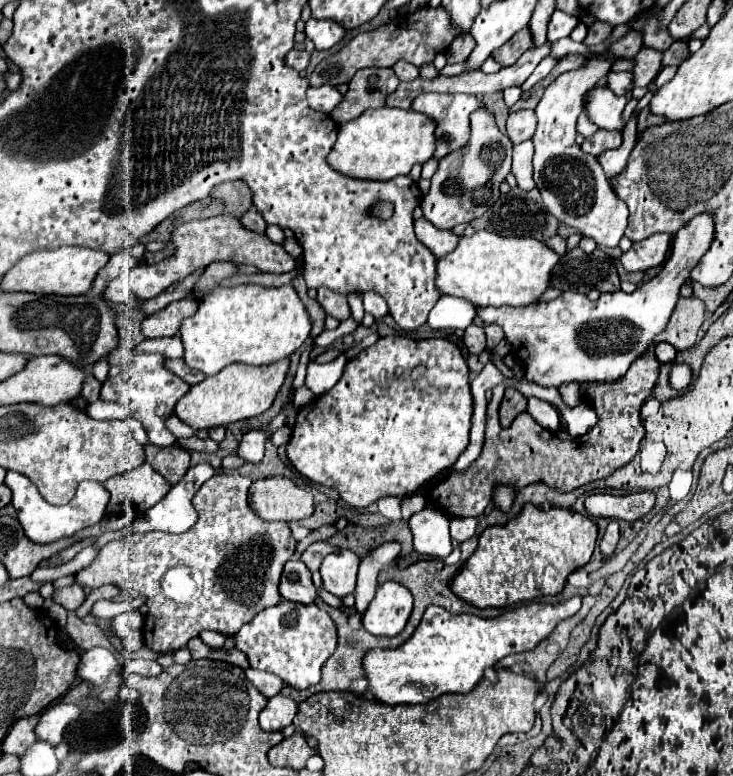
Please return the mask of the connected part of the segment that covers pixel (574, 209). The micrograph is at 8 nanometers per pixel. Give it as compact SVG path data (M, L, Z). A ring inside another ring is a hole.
M591 59L585 69L563 73L553 81L553 85L545 89L539 105L535 107L539 125L533 135L533 167L537 189L541 191L543 203L549 213L553 213L561 223L579 229L581 235L595 239L597 245L617 247L627 227L627 205L611 191L597 159L585 155L575 143L575 123L585 95L589 89L593 89L597 79L607 75L609 69L611 63L603 59Z

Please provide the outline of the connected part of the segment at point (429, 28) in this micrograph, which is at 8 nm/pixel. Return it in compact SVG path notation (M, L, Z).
M421 7L413 11L411 15L399 15L393 17L389 23L379 25L373 31L365 31L355 35L343 49L323 59L315 71L309 77L309 85L321 87L321 85L343 85L353 79L353 75L359 69L365 67L393 67L397 61L407 61L417 67L423 63L433 63L435 55L445 53L445 49L453 43L455 37L459 37L457 27L453 27L453 21L449 21L449 13L443 7Z

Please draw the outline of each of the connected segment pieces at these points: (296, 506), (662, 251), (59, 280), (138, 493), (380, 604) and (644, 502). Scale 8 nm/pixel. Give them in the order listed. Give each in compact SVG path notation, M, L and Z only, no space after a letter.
M269 477L253 481L249 487L249 505L263 521L299 521L313 513L313 495L305 489L299 489L287 477Z
M655 233L643 241L633 243L633 247L623 253L621 263L627 271L647 271L651 267L661 265L673 243L673 233Z
M59 247L59 249L41 249L25 255L13 269L9 269L1 281L1 291L25 291L25 293L39 293L39 295L85 295L91 291L93 279L109 261L105 251L85 249L85 247Z
M141 465L123 475L115 475L103 485L111 493L109 513L113 515L123 515L125 511L141 515L171 489L151 465Z
M387 581L377 587L377 595L363 615L363 627L377 637L399 635L413 611L413 595L407 587Z
M639 491L631 495L589 495L585 499L585 509L593 517L607 517L607 519L623 519L623 521L637 521L645 517L655 505L653 491Z

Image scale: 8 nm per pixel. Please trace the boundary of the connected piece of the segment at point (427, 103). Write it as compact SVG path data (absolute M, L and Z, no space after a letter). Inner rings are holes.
M421 93L413 101L413 111L427 115L437 123L435 139L437 149L433 159L443 159L449 151L465 147L471 135L469 117L483 101L473 95L449 95L449 93Z

